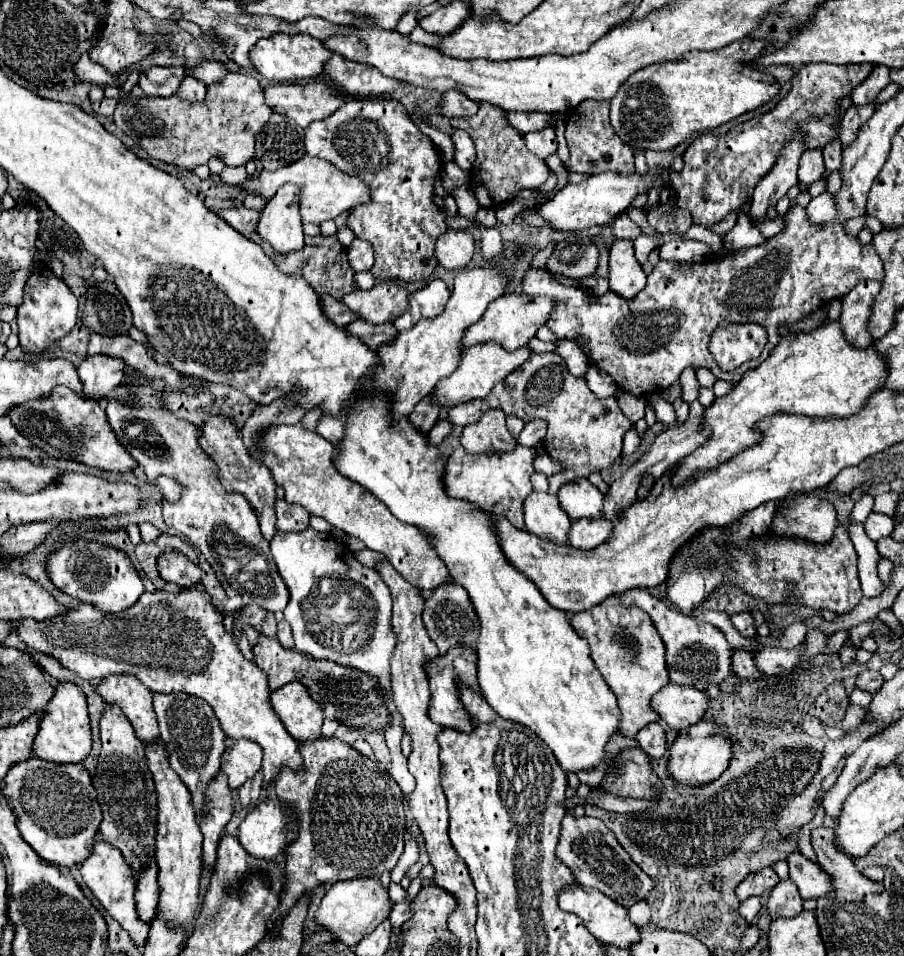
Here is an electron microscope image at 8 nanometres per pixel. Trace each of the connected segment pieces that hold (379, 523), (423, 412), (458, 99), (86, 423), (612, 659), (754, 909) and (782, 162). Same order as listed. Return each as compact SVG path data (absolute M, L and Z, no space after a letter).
M280 424L260 432L258 444L262 450L262 462L270 468L276 484L284 488L284 500L288 504L300 504L310 514L320 516L332 526L344 530L348 536L360 538L366 548L384 554L384 558L402 574L402 578L420 590L430 590L444 582L452 582L444 562L436 556L434 548L426 542L426 536L416 526L400 522L396 516L392 516L386 504L382 504L366 488L336 472L332 462L332 442L320 438L314 430L302 428L302 424Z
M434 392L428 394L426 398L422 398L422 400L416 404L414 412L408 416L410 422L412 422L418 430L422 430L424 434L430 432L430 428L436 424L438 414L440 414L440 406L438 406L432 398L434 398Z
M444 92L440 100L440 114L446 118L466 118L472 116L478 110L478 104L472 104L466 96L460 96L460 92Z
M60 386L56 388L56 392L52 392L48 400L32 400L28 404L22 404L20 408L8 412L8 418L20 432L26 434L30 442L48 452L48 456L82 462L86 466L116 474L134 472L138 466L136 460L120 446L118 438L114 436L100 402L94 398L84 400L70 388Z
M610 596L600 604L596 604L594 608L584 610L580 614L574 614L570 624L578 636L588 640L590 650L592 650L592 660L594 660L596 668L602 672L606 684L610 686L610 690L614 692L614 696L618 700L618 706L620 706L620 728L618 728L618 732L622 736L635 738L636 732L640 728L644 728L644 724L660 720L660 718L656 718L656 712L652 712L652 708L650 708L650 696L654 696L670 680L668 680L668 670L666 670L666 660L664 660L664 644L662 644L660 634L656 632L656 628L652 624L650 616L634 604L624 608L618 596Z
M752 896L752 898L748 898L748 900L744 900L740 904L740 916L748 924L754 922L754 918L758 916L758 912L760 912L760 898L756 898L756 896Z
M794 134L790 142L784 144L780 150L780 156L776 164L770 168L770 172L758 182L752 194L752 204L750 204L750 216L754 220L766 218L768 206L776 206L776 202L792 188L798 184L798 160L804 154L806 146L802 142L804 134Z

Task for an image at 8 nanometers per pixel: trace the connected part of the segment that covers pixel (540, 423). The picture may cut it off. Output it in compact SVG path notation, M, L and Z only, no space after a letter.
M532 420L532 422L528 422L528 424L524 426L520 438L518 438L518 444L522 444L522 446L532 446L532 448L540 446L540 444L544 442L546 428L548 428L548 424L546 424L544 420Z

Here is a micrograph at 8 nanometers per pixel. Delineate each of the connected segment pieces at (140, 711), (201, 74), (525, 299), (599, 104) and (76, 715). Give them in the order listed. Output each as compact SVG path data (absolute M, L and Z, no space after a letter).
M108 676L108 680L96 686L96 692L108 706L122 708L140 740L152 742L160 738L152 708L152 692L144 690L140 680L132 680L132 676Z
M202 62L202 64L198 64L192 72L185 70L185 75L198 78L198 80L202 80L204 84L212 84L212 82L220 80L220 76L224 76L224 72L228 72L228 70L226 70L226 66L220 64L220 62Z
M518 292L504 294L488 306L484 316L476 324L472 324L466 330L462 344L468 348L468 346L480 344L480 342L498 342L508 350L516 350L520 346L526 346L536 336L538 328L546 324L554 306L556 306L556 300L550 300L548 296L532 298L528 294L518 294Z
M584 100L572 112L566 114L566 142L570 150L570 168L580 174L600 174L600 172L634 172L634 152L630 146L622 144L610 124L610 100Z
M72 682L58 684L54 696L46 704L44 720L40 720L32 754L40 760L56 764L72 764L72 762L84 762L86 756L90 754L90 748L92 748L92 736L90 736L90 718L86 710L86 696Z

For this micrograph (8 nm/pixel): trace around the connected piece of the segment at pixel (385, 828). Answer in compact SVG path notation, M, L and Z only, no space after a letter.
M318 738L314 742L304 742L300 744L300 754L304 760L304 768L300 770L284 768L274 782L278 798L296 812L298 816L296 824L300 828L298 838L284 850L288 858L286 860L288 884L280 898L278 920L274 922L276 926L304 892L314 890L320 884L330 886L350 878L362 878L362 876L380 878L382 872L394 870L398 858L404 852L404 822L406 822L402 804L404 798L396 780L386 770L380 770L376 762L362 756L360 752L356 752L352 746L348 746L338 738Z

